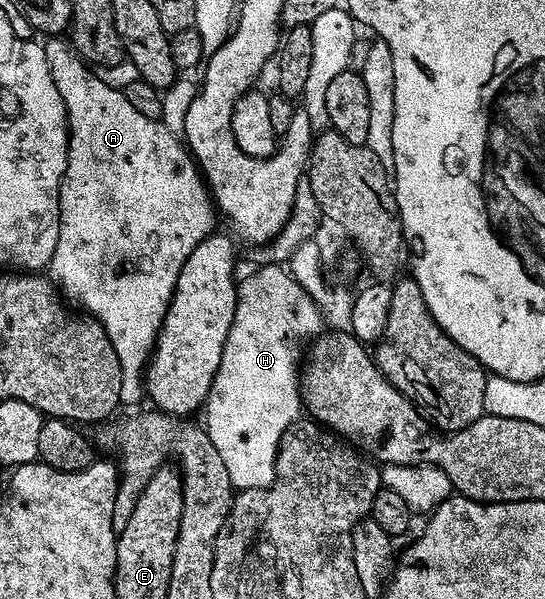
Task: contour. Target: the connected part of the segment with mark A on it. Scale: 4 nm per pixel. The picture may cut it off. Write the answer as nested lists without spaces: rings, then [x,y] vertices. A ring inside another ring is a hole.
[[[48,37],[45,42],[45,49],[51,75],[57,84],[57,92],[61,92],[61,100],[67,109],[67,128],[70,131],[67,135],[67,168],[63,173],[63,182],[59,185],[59,235],[57,236],[55,255],[51,258],[49,274],[58,283],[61,290],[61,285],[63,285],[64,291],[62,290],[62,293],[64,295],[67,293],[69,297],[76,298],[88,310],[84,311],[94,321],[102,325],[103,331],[109,336],[109,340],[121,360],[123,381],[131,384],[131,382],[137,381],[138,378],[140,381],[144,377],[151,352],[155,348],[155,340],[158,338],[159,330],[163,326],[163,317],[167,315],[167,305],[170,304],[171,298],[175,295],[177,276],[181,272],[185,260],[189,260],[193,248],[197,248],[197,244],[204,242],[212,231],[216,229],[216,215],[211,213],[211,198],[202,173],[196,172],[194,169],[192,169],[193,171],[175,170],[172,174],[167,171],[171,166],[171,157],[185,150],[182,141],[179,141],[180,143],[171,142],[174,138],[177,138],[176,131],[168,128],[162,120],[143,118],[141,112],[137,112],[137,108],[133,108],[133,104],[127,102],[122,89],[116,88],[114,90],[114,85],[99,86],[99,90],[91,90],[91,94],[83,94],[83,90],[79,90],[79,86],[83,86],[83,78],[79,78],[79,74],[83,74],[83,65],[85,63],[62,37]],[[79,106],[91,106],[91,110],[83,110],[83,114],[75,114],[75,110],[79,110]]]

